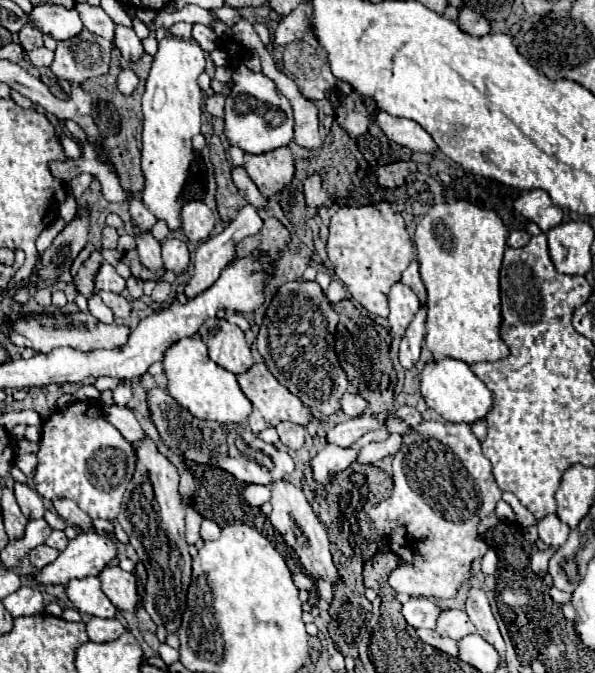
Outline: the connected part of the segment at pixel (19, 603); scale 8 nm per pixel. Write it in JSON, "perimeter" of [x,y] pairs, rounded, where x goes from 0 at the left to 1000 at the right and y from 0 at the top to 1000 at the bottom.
{"perimeter":[[[37,869],[30,878],[24,878],[20,884],[3,890],[10,908],[27,920],[27,917],[40,917],[40,914],[61,914],[61,911],[74,911],[74,887],[64,875],[57,872],[44,872]]]}

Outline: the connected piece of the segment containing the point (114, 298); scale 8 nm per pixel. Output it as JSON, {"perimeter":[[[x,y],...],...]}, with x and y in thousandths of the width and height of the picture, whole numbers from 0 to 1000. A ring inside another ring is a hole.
{"perimeter":[[[168,432],[165,441],[195,465],[195,471],[215,471],[218,468],[218,450],[205,441],[205,438],[192,438],[192,435],[182,435],[182,432]]]}

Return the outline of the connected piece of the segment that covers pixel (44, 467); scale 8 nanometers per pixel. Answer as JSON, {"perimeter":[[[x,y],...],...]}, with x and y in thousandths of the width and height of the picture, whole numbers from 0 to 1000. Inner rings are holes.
{"perimeter":[[[134,596],[134,599],[121,599],[111,611],[91,614],[74,629],[67,670],[64,670],[64,694],[57,706],[57,727],[79,741],[121,741],[134,756],[148,759],[155,771],[192,774],[202,759],[208,727],[222,712],[225,691],[229,691],[229,676],[225,676],[222,658],[212,655],[205,643],[175,623],[168,602]]]}

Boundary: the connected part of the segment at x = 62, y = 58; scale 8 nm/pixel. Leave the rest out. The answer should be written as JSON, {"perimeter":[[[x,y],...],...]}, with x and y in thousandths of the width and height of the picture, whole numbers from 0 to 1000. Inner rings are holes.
{"perimeter":[[[141,43],[128,55],[97,64],[84,103],[97,117],[138,123],[151,114],[182,108],[182,91],[185,64]]]}

